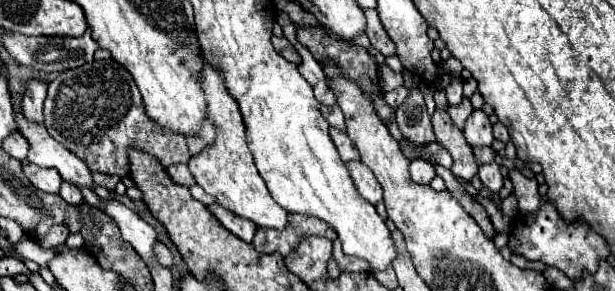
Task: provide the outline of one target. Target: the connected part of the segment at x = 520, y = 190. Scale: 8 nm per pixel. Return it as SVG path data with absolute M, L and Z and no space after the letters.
M510 170L508 178L514 184L514 194L518 198L518 210L520 214L534 214L540 208L540 194L538 194L538 182L534 178L526 178L518 170Z

